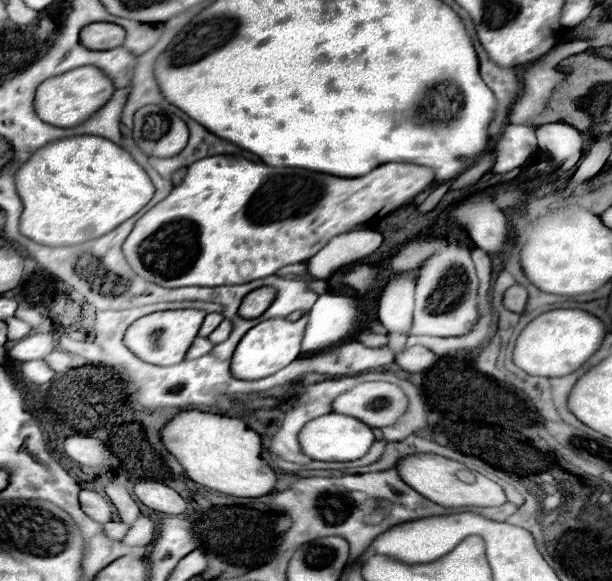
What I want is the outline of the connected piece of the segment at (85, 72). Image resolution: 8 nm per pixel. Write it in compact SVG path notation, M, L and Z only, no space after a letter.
M78 67L74 71L62 73L60 77L52 77L44 81L36 91L34 105L42 121L56 127L76 127L86 119L90 119L96 113L96 109L108 103L114 91L116 89L112 79L106 77L98 67Z

